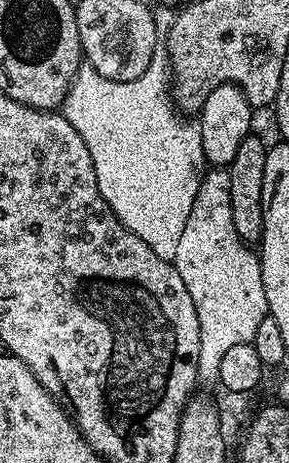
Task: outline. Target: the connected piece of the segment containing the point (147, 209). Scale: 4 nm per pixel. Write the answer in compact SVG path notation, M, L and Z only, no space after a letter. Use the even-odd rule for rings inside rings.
M156 53L152 57L148 69L144 69L144 73L140 77L136 77L136 81L112 81L108 77L100 77L100 73L96 73L96 69L92 69L88 65L79 67L66 94L66 102L62 104L60 111L72 125L72 129L76 129L76 133L80 133L80 137L84 137L84 145L88 145L88 153L92 153L92 165L96 169L98 194L104 197L104 201L108 201L112 213L116 213L118 220L129 231L136 233L136 237L140 237L140 241L144 241L144 245L148 245L148 249L152 249L152 253L156 253L156 257L173 261L176 257L180 236L184 234L184 225L188 222L188 213L192 213L192 201L196 201L196 189L200 189L200 181L208 164L204 157L204 145L200 145L200 129L197 122L190 120L189 123L186 120L189 118L183 117L178 108L174 106L172 72L165 54Z

